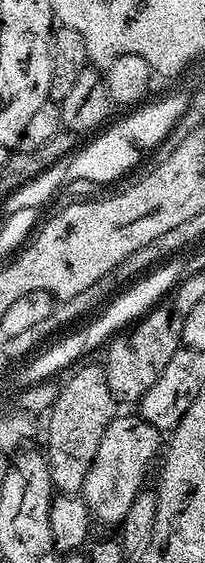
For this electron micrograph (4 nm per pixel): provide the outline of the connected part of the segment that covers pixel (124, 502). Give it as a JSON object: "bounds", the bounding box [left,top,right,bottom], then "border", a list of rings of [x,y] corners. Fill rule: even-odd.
{"bounds":[82,413,162,524],"border":[[[121,413],[109,424],[106,432],[102,432],[102,444],[98,444],[94,464],[90,464],[90,472],[86,472],[82,497],[97,522],[119,524],[124,521],[126,512],[130,512],[130,504],[134,504],[141,490],[145,489],[147,482],[144,481],[148,478],[152,461],[155,458],[157,461],[162,450],[162,431],[132,414]]]}

